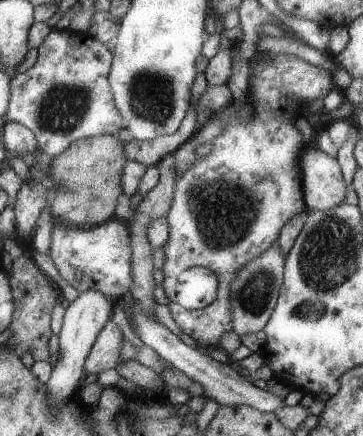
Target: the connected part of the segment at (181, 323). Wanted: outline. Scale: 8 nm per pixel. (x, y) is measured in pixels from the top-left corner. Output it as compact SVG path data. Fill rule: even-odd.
M260 52L259 60L250 67L249 89L252 116L242 121L232 105L222 107L212 117L219 117L226 123L222 135L214 137L211 153L197 160L177 180L168 219L169 236L164 244L166 262L162 266L164 273L163 290L169 304L168 309L178 328L198 342L200 348L219 348L223 334L233 330L231 285L236 274L252 260L267 252L277 241L284 225L298 213L306 209L301 183L299 160L306 143L295 125L296 120L312 100L326 96L334 88L334 79L330 72L312 65L288 53L266 56ZM191 267L205 267L216 274L219 286L214 302L199 310L184 309L176 302L177 277Z

